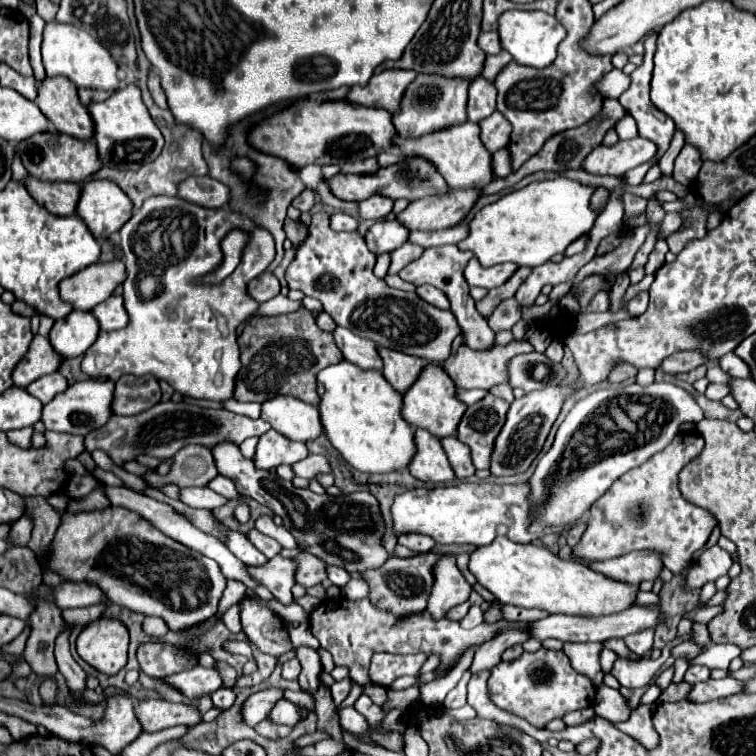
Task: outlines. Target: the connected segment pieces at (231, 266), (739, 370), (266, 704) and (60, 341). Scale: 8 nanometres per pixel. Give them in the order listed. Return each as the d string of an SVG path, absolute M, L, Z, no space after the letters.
M231 230L225 238L223 238L223 242L221 242L221 250L223 250L223 254L225 254L225 258L223 258L223 264L213 272L213 274L209 274L209 276L205 276L205 280L207 282L221 282L221 280L225 280L237 266L239 266L239 260L241 260L241 250L245 248L245 242L249 240L249 236L245 236L247 232L243 232L243 230Z
M729 352L729 354L721 356L719 364L721 364L721 368L723 368L731 378L751 378L749 366L747 366L735 352Z
M265 688L255 692L247 698L243 704L243 720L249 726L255 726L257 722L265 720L271 712L271 708L283 698L283 688Z
M73 310L63 320L57 320L51 330L51 346L63 358L83 356L87 348L97 340L99 324L93 312L77 312Z

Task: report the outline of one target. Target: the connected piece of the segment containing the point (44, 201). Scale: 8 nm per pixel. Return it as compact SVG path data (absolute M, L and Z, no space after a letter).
M17 153L13 159L13 180L25 182L27 190L37 200L37 204L47 208L51 214L57 214L57 216L75 214L75 208L77 208L77 202L79 202L77 198L79 198L79 192L81 192L79 184L37 180L37 178L29 176L29 172L25 172Z

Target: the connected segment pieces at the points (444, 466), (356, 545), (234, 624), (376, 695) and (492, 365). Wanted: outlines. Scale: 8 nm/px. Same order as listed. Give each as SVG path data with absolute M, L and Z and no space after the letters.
M415 430L415 456L409 462L409 472L421 480L431 484L445 484L455 480L455 474L449 466L449 460L441 448L437 436L429 434L429 430Z
M225 440L211 448L217 472L229 476L241 496L249 496L259 504L269 506L277 516L283 518L283 526L293 534L297 546L319 556L323 562L339 566L347 572L363 572L381 568L389 558L389 552L383 548L381 538L385 532L385 522L379 510L379 502L369 492L353 492L341 496L315 494L311 490L295 488L291 482L281 480L277 474L261 470L253 460L243 458L237 444Z
M233 604L233 606L225 612L225 616L223 616L223 624L227 626L227 630L229 630L231 634L239 634L239 632L241 632L241 622L239 622L239 606L237 606L237 604Z
M368 683L365 685L363 687L363 693L367 694L379 706L382 706L387 700L387 690L375 684Z
M515 340L509 346L497 344L487 352L477 352L463 344L457 356L441 362L441 366L459 388L491 390L497 384L507 384L507 364L511 356L529 352L533 352L533 346L527 340Z

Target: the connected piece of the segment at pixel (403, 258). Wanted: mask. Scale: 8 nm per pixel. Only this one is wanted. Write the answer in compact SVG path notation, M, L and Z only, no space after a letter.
M403 244L401 248L397 248L391 254L391 266L389 266L389 274L397 274L401 268L405 268L409 262L417 260L417 256L421 256L423 248L419 244Z

